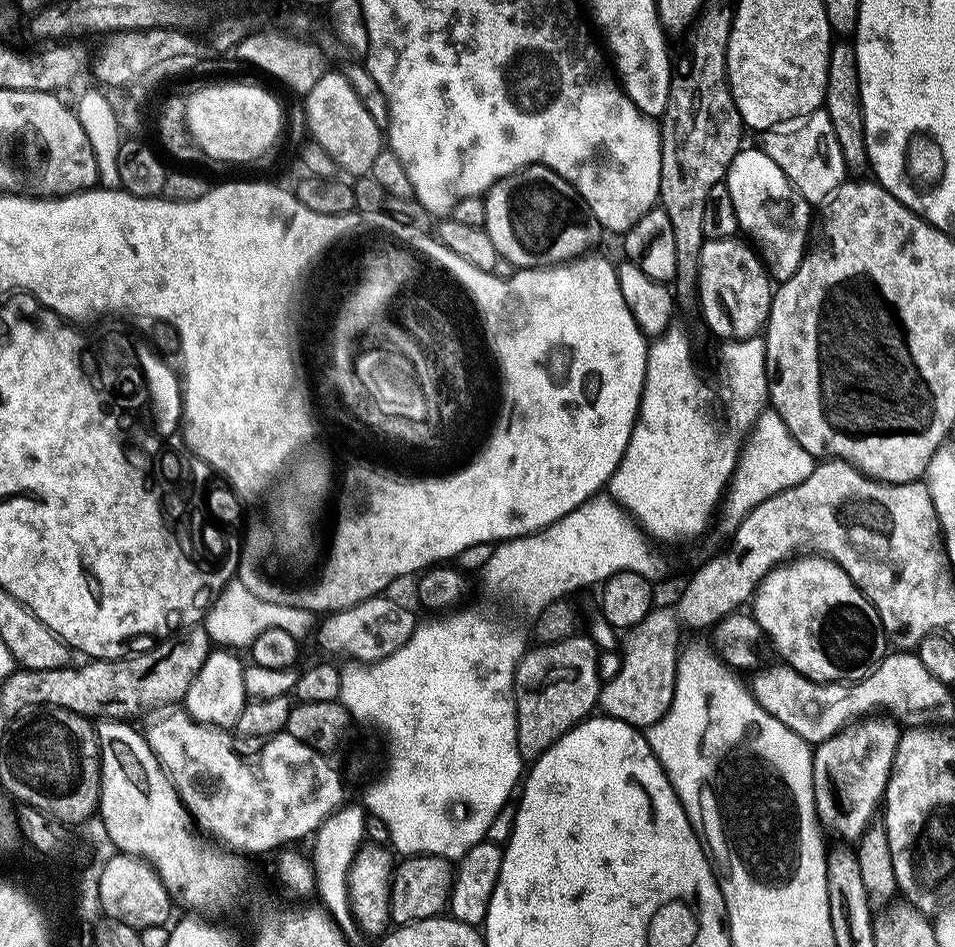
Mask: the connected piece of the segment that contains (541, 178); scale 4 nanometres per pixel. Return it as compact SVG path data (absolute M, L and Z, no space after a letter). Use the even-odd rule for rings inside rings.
M530 164L527 168L520 168L496 181L484 196L484 205L486 222L483 229L488 233L490 242L494 242L497 257L501 261L509 260L516 270L539 270L571 262L599 249L596 247L599 246L600 239L606 236L604 225L598 222L574 185L544 164Z

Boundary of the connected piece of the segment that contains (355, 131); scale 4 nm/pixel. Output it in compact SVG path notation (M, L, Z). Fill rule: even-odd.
M328 70L325 71L322 78L318 78L318 82L314 82L314 86L306 93L303 100L304 116L308 119L309 130L312 131L311 139L316 140L322 146L322 150L326 150L326 154L330 154L337 169L341 173L349 172L349 174L344 174L352 178L359 178L371 173L374 158L378 158L378 154L382 151L382 128L381 125L380 128L376 125L371 110L360 101L355 86L342 73Z

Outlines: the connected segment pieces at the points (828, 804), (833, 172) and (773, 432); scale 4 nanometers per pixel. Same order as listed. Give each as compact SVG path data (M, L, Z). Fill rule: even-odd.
M868 714L863 718L854 719L851 724L844 725L844 727L841 728L839 732L835 732L833 736L823 740L821 744L815 745L812 754L812 789L816 795L817 817L819 817L819 819L823 821L825 825L827 825L826 823L830 824L836 831L841 832L842 835L852 840L850 842L859 841L864 831L868 828L870 822L873 821L874 815L872 814L875 812L875 810L877 813L878 807L881 805L882 799L884 797L884 788L888 784L888 777L892 775L894 754L896 753L896 747L900 741L900 733L902 731L901 725L898 726L895 724L895 722L897 723L897 721L888 714Z
M823 110L811 112L792 127L787 130L761 131L759 147L768 155L770 162L775 162L778 170L786 174L786 178L803 200L812 206L823 205L846 180L842 146L838 146L834 126L828 113ZM788 130L789 132L784 132Z
M775 410L761 412L754 423L754 427L747 433L742 447L738 452L736 468L732 471L726 491L722 496L720 524L728 534L736 531L736 527L766 498L777 496L782 490L793 488L798 482L804 481L813 472L816 460L794 439L781 416Z

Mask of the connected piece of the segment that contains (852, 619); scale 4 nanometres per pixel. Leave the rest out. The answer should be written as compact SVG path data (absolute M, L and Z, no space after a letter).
M811 555L805 560L792 558L769 569L756 585L750 611L761 633L767 639L769 636L780 651L779 659L809 680L862 680L884 659L890 644L880 616L859 586L831 558Z

